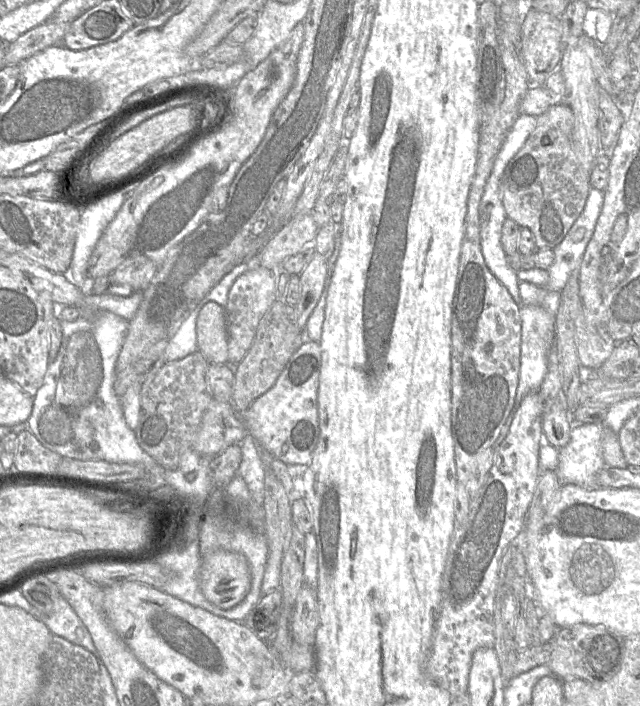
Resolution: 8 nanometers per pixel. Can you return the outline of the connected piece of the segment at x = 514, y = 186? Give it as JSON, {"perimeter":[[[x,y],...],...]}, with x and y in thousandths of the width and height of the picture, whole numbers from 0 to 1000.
{"perimeter":[[[866,146],[839,166],[834,186],[791,235],[780,259],[780,279],[792,309],[833,330],[838,353],[864,353],[875,346],[908,305],[923,268],[922,245],[914,242],[895,212],[897,164],[891,152]]]}

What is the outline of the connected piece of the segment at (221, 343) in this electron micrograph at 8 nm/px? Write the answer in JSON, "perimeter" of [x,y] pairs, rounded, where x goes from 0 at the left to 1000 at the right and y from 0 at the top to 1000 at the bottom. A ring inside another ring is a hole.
{"perimeter":[[[325,428],[311,443],[308,489],[328,516],[356,514],[353,443],[338,428]]]}

